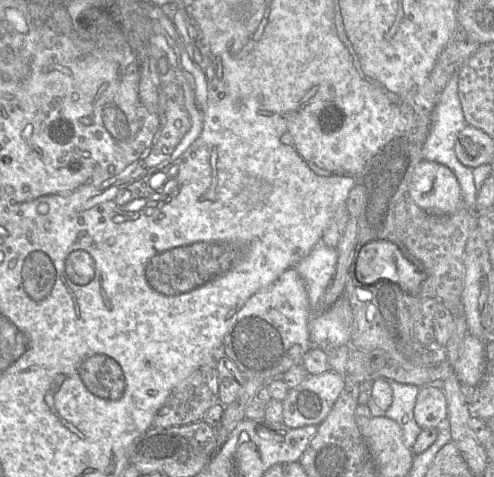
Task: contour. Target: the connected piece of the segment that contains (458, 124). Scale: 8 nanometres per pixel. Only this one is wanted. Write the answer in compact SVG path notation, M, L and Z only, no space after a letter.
M455 72L448 81L444 90L440 93L438 102L432 112L429 132L422 146L421 156L423 160L434 161L447 166L457 178L463 197L463 207L473 209L477 189L473 178L472 168L463 165L457 158L454 145L457 135L467 126L462 106L458 95L458 72Z

